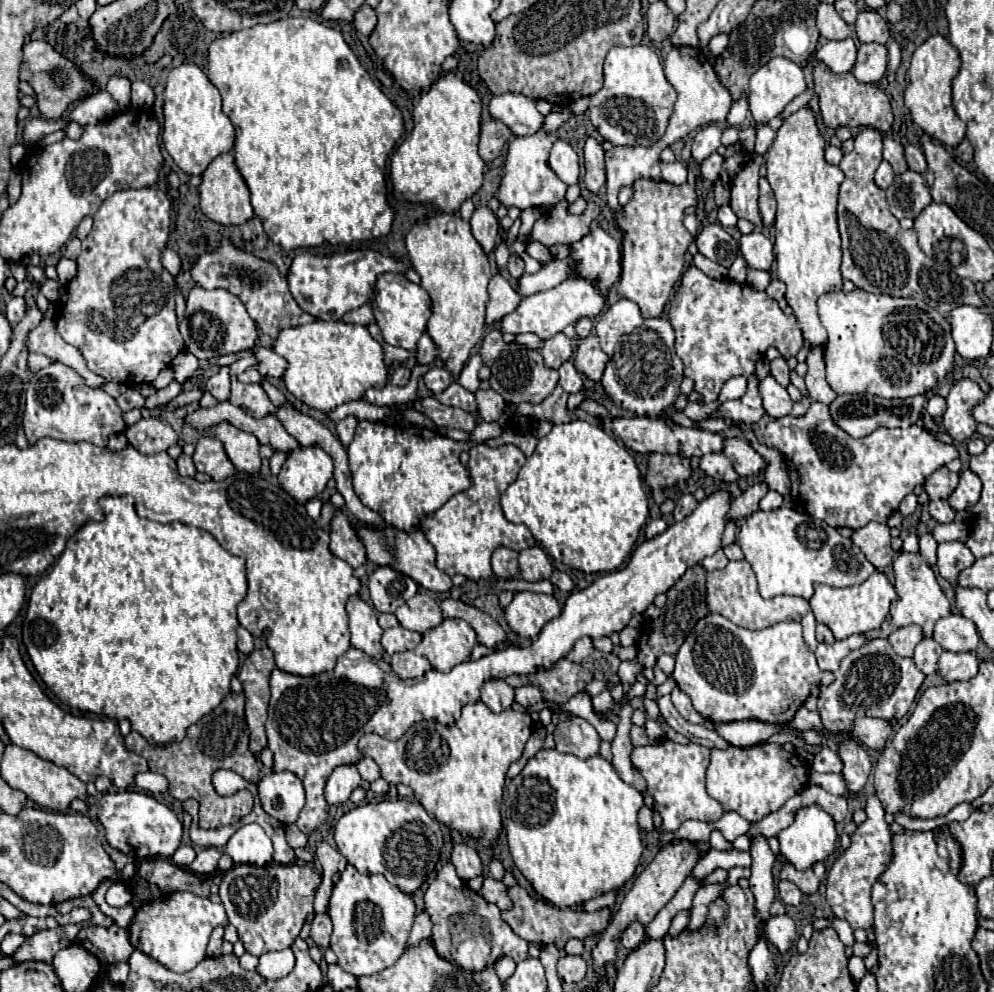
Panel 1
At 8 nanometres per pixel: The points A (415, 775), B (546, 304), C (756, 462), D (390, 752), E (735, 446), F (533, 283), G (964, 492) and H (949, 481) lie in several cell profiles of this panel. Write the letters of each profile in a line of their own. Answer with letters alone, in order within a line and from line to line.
A D
B
C E
F
G
H

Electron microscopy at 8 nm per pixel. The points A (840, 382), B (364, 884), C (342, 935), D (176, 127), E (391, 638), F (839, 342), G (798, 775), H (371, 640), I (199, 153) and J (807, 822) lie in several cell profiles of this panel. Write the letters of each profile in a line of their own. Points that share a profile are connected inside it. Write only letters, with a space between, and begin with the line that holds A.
A F
B C
D I
E
G
H
J

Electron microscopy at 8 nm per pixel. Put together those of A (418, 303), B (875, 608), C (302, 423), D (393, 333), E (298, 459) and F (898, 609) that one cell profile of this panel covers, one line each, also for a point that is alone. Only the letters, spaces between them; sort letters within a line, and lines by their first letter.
A D
B
C
E
F

